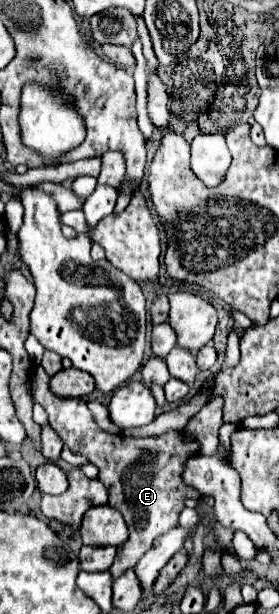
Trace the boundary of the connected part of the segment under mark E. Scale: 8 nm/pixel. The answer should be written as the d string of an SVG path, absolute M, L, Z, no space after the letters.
M41 366L33 374L33 398L39 402L47 416L51 428L59 438L75 452L83 454L99 468L99 480L109 488L109 506L117 508L129 528L129 538L117 548L113 566L109 568L111 576L117 578L127 568L133 568L141 556L153 546L153 540L171 528L177 526L177 518L185 506L187 498L199 498L195 488L183 482L185 462L191 456L197 456L201 446L199 442L183 430L169 430L161 436L149 438L123 438L119 434L107 434L93 424L85 400L57 400L49 392L49 376Z

